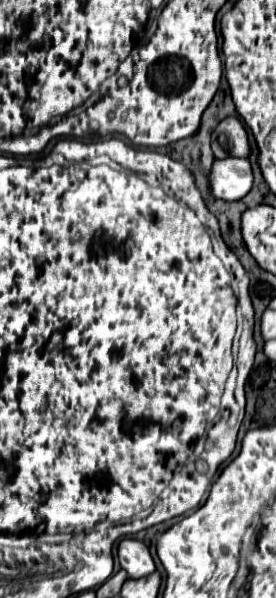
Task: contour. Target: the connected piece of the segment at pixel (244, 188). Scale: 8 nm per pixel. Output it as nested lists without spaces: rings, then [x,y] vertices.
[[[247,158],[215,160],[209,174],[209,188],[215,198],[243,200],[253,188],[253,170]]]

